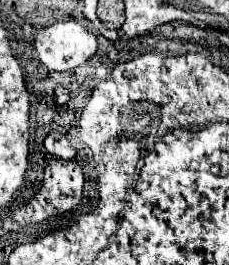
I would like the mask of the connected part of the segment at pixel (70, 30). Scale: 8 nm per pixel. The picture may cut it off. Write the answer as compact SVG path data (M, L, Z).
M71 19L43 27L35 35L39 61L51 71L71 71L97 51L97 37Z

